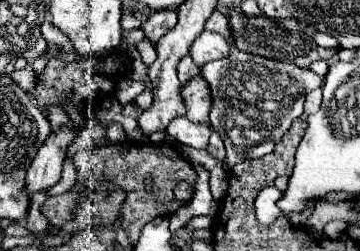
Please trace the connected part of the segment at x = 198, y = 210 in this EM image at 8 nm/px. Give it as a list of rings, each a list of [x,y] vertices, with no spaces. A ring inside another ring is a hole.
[[[195,166],[197,172],[197,180],[195,180],[195,196],[191,200],[189,206],[179,208],[179,218],[185,218],[185,222],[189,222],[189,218],[199,216],[199,214],[209,214],[209,216],[217,216],[221,210],[221,204],[211,196],[209,192],[209,170],[203,166]]]

